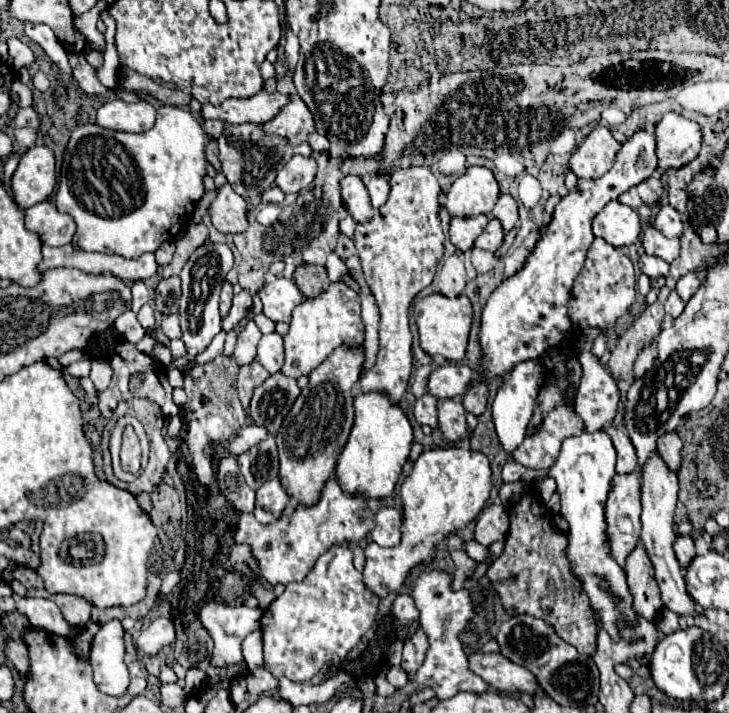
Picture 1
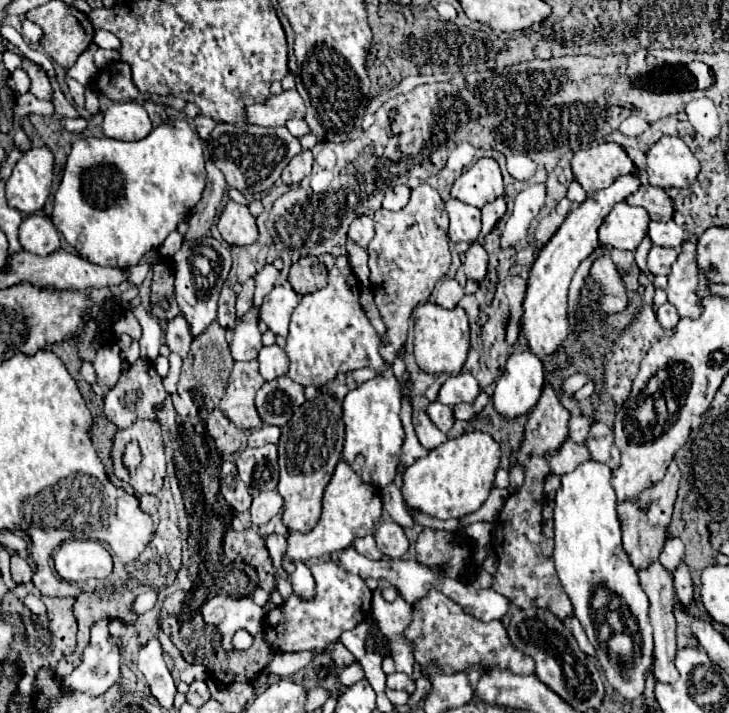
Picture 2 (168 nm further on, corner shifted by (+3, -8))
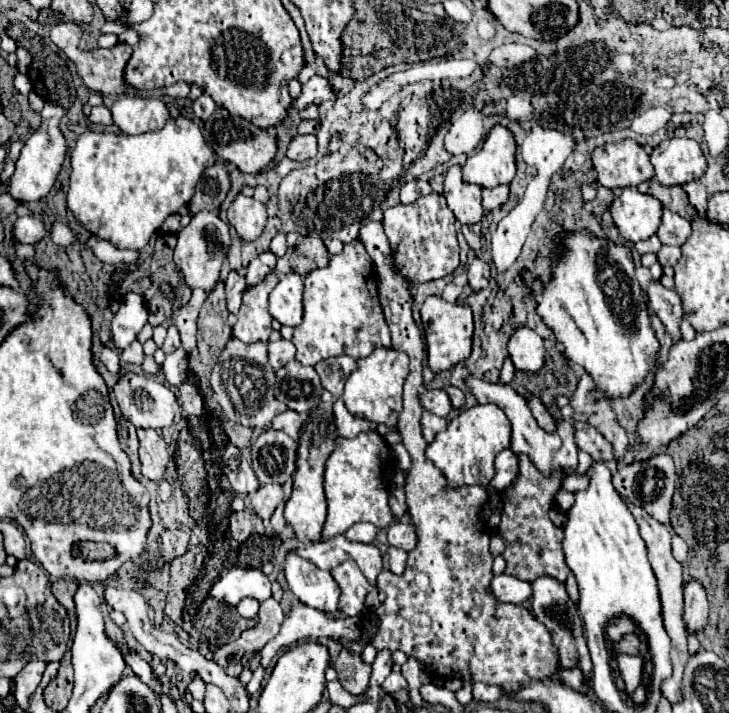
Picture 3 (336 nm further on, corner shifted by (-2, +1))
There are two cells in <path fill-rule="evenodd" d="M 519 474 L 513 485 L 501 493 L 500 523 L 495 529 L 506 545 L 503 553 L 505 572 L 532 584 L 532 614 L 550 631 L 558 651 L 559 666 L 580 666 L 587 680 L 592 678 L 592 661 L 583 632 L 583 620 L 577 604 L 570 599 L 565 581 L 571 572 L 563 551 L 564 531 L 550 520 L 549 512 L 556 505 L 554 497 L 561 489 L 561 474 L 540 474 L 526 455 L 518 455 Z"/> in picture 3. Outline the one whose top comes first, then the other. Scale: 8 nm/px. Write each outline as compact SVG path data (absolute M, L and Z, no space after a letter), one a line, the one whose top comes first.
M518 455L519 474L513 485L501 493L500 523L495 529L506 545L503 553L505 572L530 584L541 575L550 575L565 582L571 572L563 551L564 531L550 520L549 512L556 505L554 497L561 489L561 474L540 474L526 455Z
M541 575L532 583L532 589L532 614L550 631L558 651L559 666L570 668L578 665L582 669L584 677L590 681L593 665L583 632L583 620L578 612L577 604L568 596L565 582L550 575Z

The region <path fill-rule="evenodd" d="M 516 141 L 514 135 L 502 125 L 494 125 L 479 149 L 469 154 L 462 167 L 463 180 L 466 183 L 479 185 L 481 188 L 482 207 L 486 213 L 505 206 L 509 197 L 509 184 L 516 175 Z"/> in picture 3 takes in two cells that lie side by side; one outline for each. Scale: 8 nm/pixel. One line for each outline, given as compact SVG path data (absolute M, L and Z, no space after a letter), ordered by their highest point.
M494 125L479 149L469 154L462 167L463 180L480 188L510 184L516 175L516 141L502 125Z
M500 184L496 187L481 188L482 207L486 213L490 213L495 209L505 206L509 197L509 184Z

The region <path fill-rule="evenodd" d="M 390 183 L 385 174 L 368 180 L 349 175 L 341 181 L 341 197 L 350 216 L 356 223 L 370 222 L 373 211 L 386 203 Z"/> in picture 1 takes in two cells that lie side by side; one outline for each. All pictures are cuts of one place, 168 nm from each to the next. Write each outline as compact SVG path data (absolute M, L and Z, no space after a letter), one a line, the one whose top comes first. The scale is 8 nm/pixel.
M385 174L369 177L368 180L366 180L365 186L369 192L374 210L386 203L386 199L390 195L391 187Z
M353 175L346 176L341 181L343 204L356 223L370 222L373 217L374 209L365 183L366 180Z

